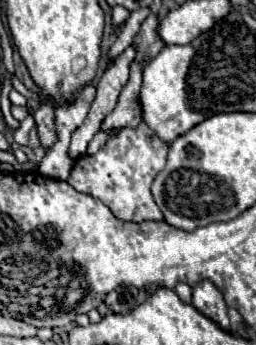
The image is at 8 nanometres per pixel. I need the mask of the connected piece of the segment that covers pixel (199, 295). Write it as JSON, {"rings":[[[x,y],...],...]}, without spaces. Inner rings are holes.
{"rings":[[[200,281],[192,287],[192,305],[206,317],[214,319],[220,327],[230,329],[228,307],[224,303],[220,289],[212,281]]]}

